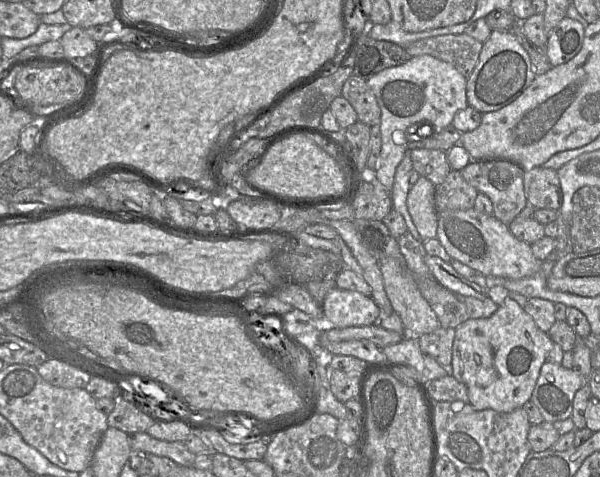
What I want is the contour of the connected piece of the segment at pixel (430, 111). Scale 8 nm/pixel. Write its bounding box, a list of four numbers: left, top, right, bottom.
[367,55,467,192]

